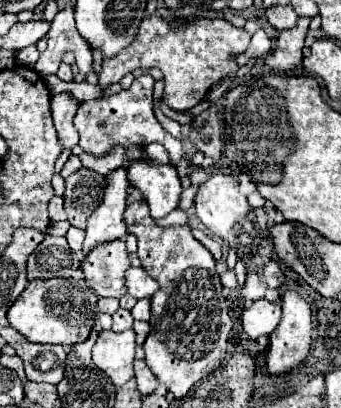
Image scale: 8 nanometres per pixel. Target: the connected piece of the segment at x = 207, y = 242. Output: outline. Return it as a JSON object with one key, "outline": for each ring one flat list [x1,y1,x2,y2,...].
{"outline":[[192,228,192,236,194,236,204,248,208,248,216,260,220,260,220,256,222,256,222,248,220,248,220,244,218,244,212,236,208,236,206,232,202,232,202,230,198,230,198,228]]}

